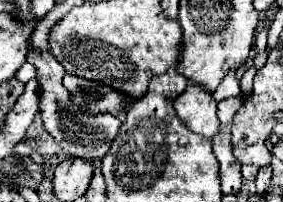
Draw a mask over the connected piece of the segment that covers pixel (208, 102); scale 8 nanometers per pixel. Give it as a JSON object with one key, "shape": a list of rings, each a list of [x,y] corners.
{"shape":[[[192,86],[178,98],[174,98],[178,118],[196,134],[212,138],[218,132],[216,100],[202,86]]]}

